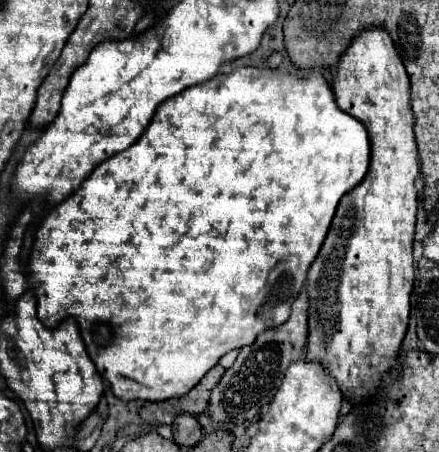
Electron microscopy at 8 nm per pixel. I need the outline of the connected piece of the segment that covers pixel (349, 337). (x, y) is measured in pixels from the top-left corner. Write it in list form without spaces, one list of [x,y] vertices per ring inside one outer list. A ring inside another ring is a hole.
[[[383,29],[363,31],[347,51],[343,53],[337,75],[333,79],[333,93],[337,105],[359,119],[371,141],[371,163],[365,179],[351,189],[339,201],[331,229],[323,247],[309,267],[307,293],[309,293],[309,333],[305,359],[321,363],[329,375],[337,379],[337,385],[345,399],[361,403],[379,391],[381,375],[395,367],[403,337],[409,325],[411,291],[415,281],[413,267],[413,235],[417,213],[417,143],[415,143],[415,115],[411,109],[411,87],[405,67],[391,43],[391,37]]]

